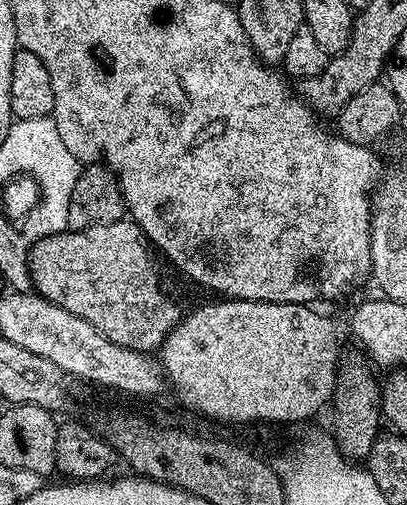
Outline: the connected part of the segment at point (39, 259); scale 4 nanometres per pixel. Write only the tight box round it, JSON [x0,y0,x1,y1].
[30,219,156,333]

